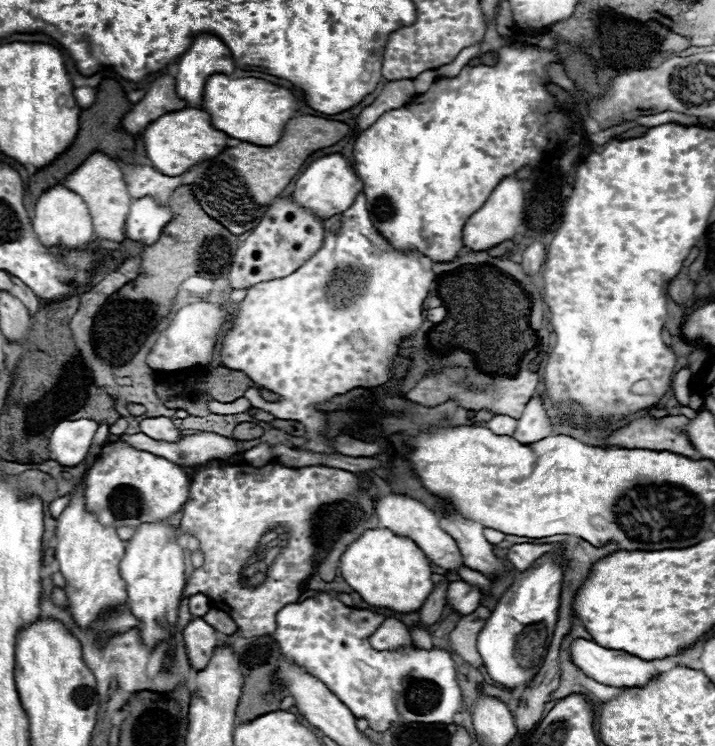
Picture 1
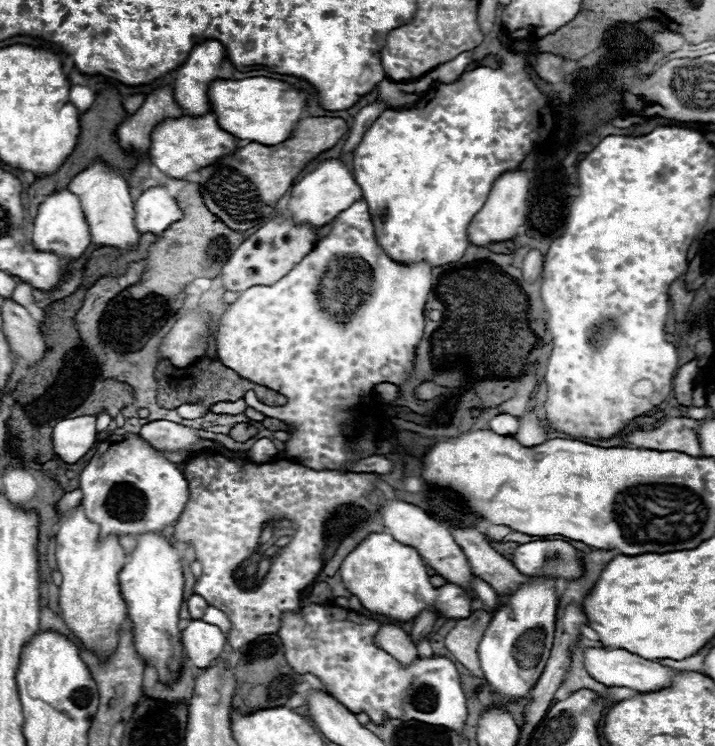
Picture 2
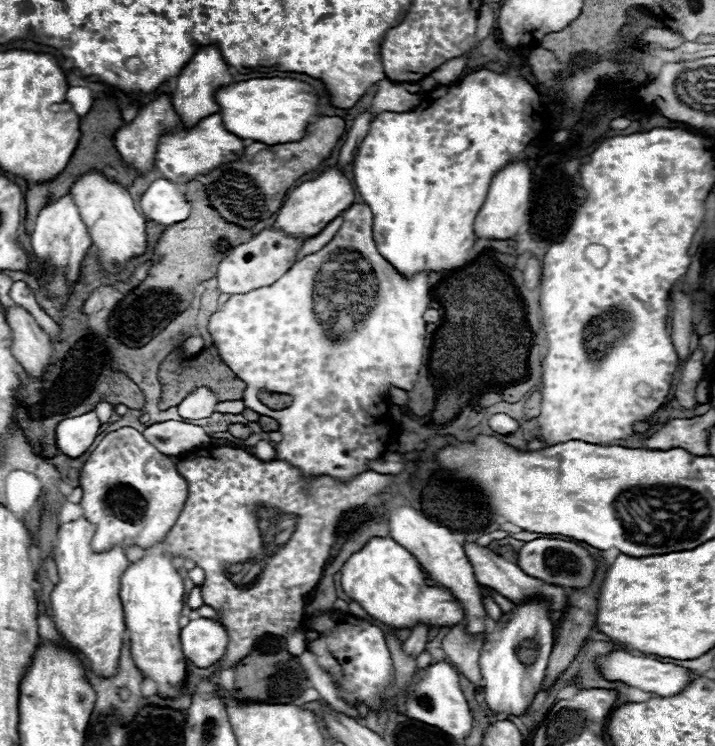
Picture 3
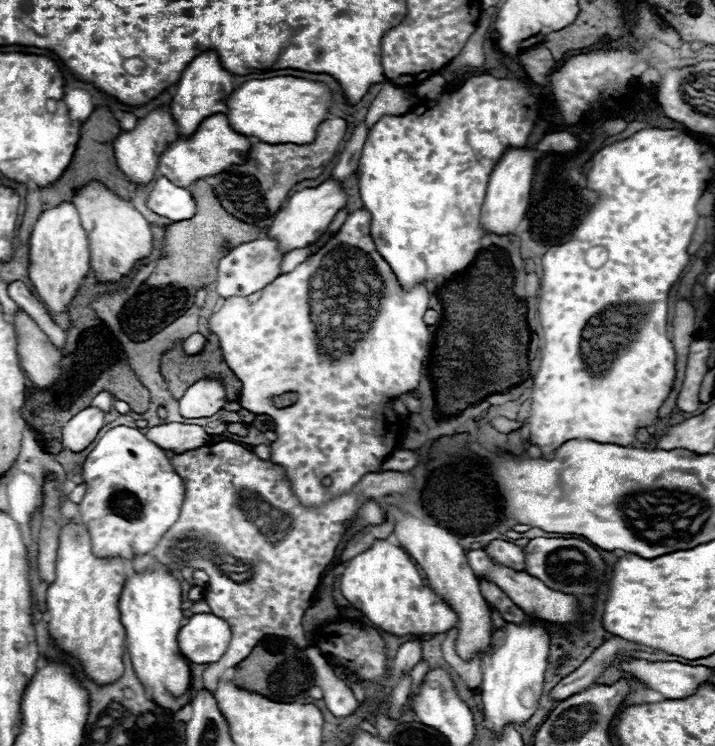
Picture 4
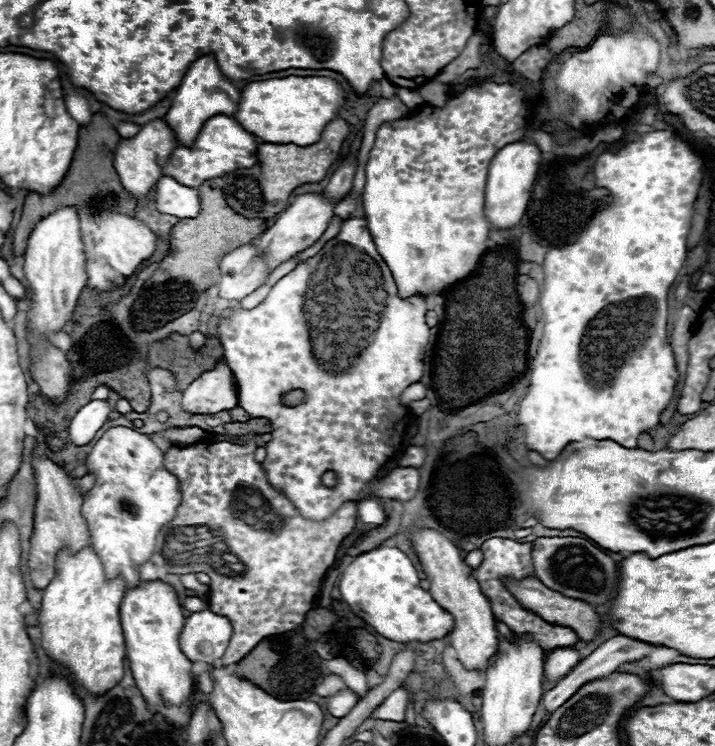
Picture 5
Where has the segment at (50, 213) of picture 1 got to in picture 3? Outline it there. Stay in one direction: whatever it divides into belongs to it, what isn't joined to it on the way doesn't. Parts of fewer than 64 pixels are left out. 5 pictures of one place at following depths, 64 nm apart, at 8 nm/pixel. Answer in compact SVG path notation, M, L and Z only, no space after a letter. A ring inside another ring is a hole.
M66 194L58 200L46 204L36 218L36 226L34 226L30 238L32 238L34 256L50 258L50 264L54 268L52 276L42 280L42 286L46 286L52 292L52 296L64 298L64 294L70 292L70 284L80 276L82 260L84 260L88 248L92 246L90 234L88 234L82 218L80 218L80 212L78 212L74 198L70 194Z

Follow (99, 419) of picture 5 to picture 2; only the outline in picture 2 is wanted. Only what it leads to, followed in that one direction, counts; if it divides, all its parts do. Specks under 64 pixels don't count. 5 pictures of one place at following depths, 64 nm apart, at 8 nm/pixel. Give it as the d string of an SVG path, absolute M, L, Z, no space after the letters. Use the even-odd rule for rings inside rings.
M80 416L60 420L52 430L54 452L68 464L78 462L96 442L96 418Z

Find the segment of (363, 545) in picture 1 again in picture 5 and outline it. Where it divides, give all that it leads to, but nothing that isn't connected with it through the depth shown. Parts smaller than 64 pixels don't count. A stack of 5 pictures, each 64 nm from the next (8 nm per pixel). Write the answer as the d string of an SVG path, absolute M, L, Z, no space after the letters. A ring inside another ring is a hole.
M380 544L352 560L342 572L340 594L348 606L364 618L378 634L394 642L426 642L444 638L454 628L454 618L444 610L428 590L420 588L418 570L412 560L398 548Z

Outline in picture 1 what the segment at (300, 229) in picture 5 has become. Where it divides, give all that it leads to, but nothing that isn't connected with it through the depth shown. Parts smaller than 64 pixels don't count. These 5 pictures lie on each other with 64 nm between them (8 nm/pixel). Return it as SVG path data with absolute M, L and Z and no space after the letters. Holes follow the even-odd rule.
M336 152L336 154L316 158L314 162L308 164L308 168L296 180L294 198L296 198L296 202L300 202L300 206L312 208L316 214L320 214L320 218L326 220L332 214L340 214L348 206L352 206L356 194L362 192L362 188L364 188L364 184L360 180L360 176L356 174L354 166L350 164L350 160L346 156L342 156L340 152Z

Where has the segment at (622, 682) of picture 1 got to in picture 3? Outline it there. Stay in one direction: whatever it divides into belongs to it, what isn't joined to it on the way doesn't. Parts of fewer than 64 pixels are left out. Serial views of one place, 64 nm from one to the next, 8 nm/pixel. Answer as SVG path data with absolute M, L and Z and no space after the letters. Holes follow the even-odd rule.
M614 650L606 656L596 656L596 668L600 670L600 674L606 678L606 680L612 680L612 682L624 682L628 686L634 686L634 688L640 688L644 692L656 692L658 696L668 696L668 694L678 694L692 678L696 678L698 674L694 672L688 672L680 666L674 666L674 664L664 664L664 662L658 662L656 658L650 658L650 656L638 656L638 654L630 654L628 650Z

